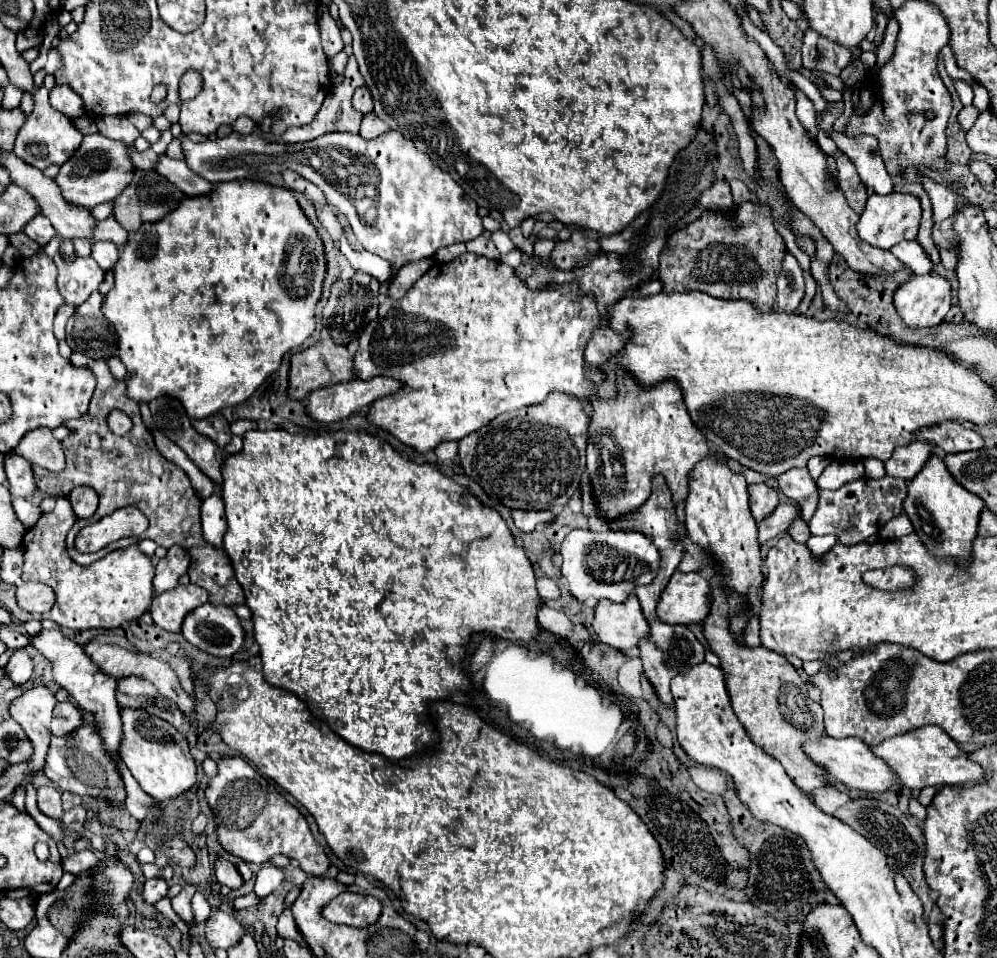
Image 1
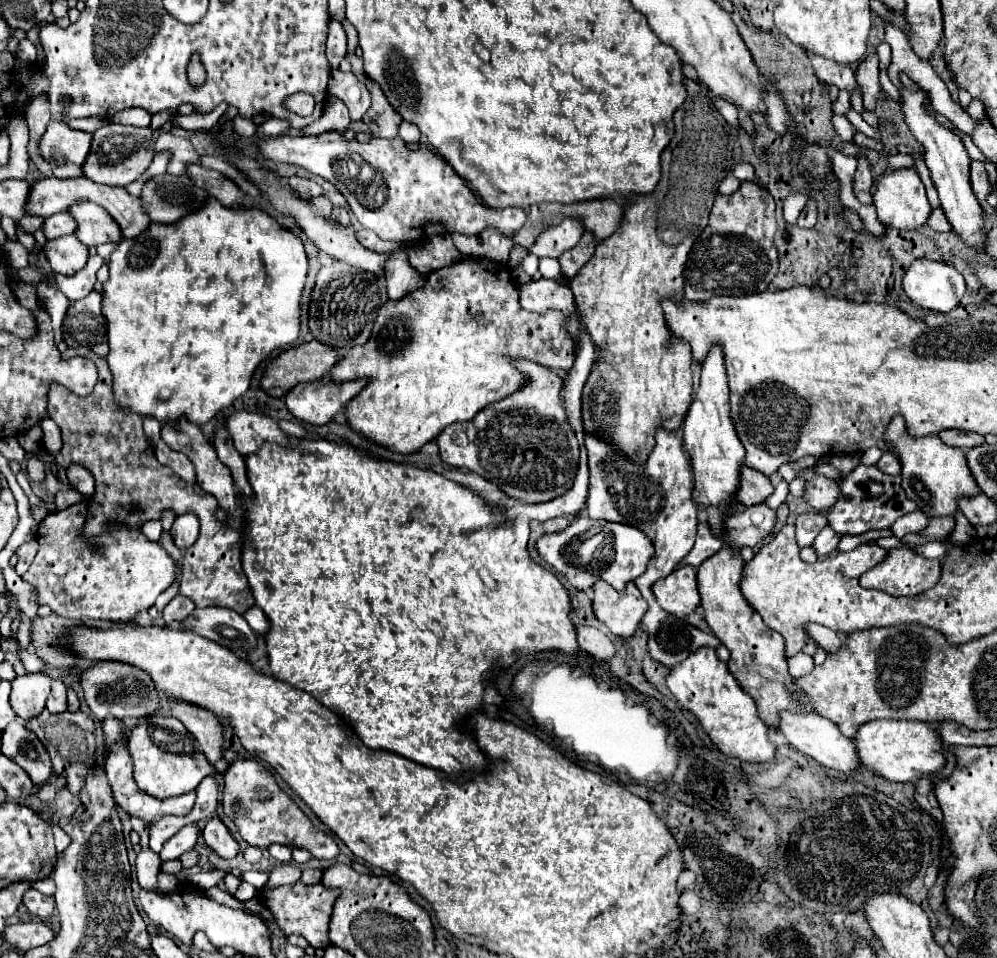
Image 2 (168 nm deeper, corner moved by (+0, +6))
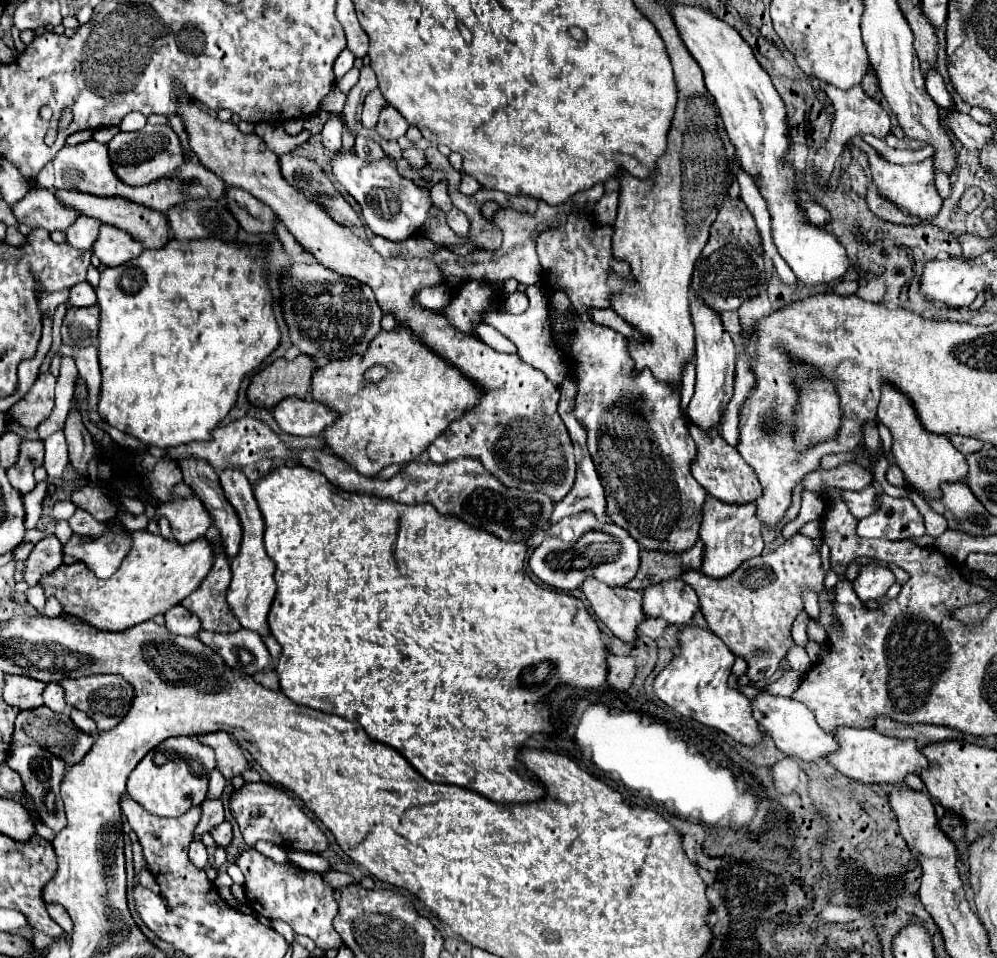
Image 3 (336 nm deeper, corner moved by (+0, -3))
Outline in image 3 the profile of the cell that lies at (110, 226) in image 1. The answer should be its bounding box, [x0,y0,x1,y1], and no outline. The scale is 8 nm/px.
[55,191,169,249]

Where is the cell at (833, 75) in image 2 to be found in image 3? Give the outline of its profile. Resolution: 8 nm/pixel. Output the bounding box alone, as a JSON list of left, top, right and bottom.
[813,85,891,185]

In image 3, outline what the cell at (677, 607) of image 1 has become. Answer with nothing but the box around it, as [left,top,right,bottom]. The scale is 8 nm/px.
[643,579,697,625]

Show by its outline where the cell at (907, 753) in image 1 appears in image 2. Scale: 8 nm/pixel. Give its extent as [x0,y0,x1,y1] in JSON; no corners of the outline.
[853,722,945,782]

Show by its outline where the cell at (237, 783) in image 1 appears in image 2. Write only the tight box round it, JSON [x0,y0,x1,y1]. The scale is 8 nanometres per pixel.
[223,760,339,860]

